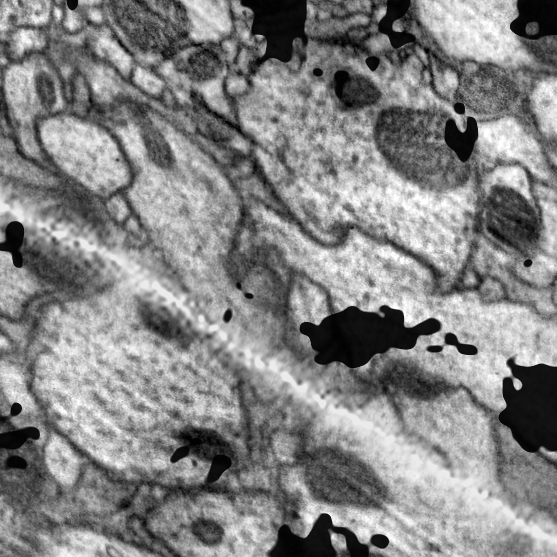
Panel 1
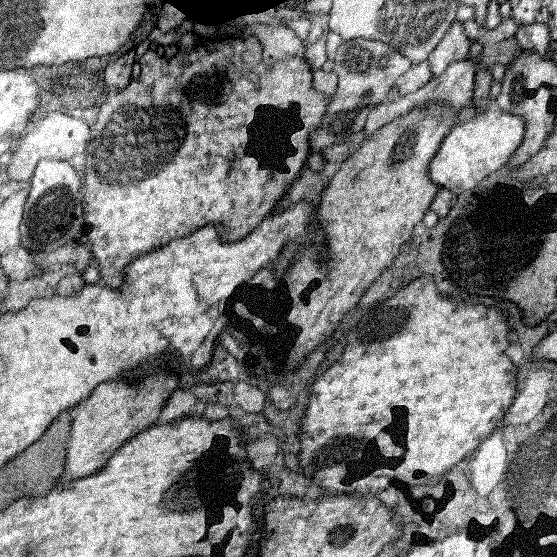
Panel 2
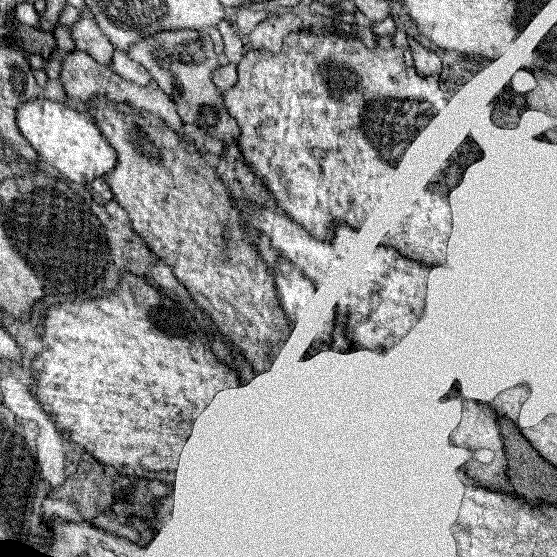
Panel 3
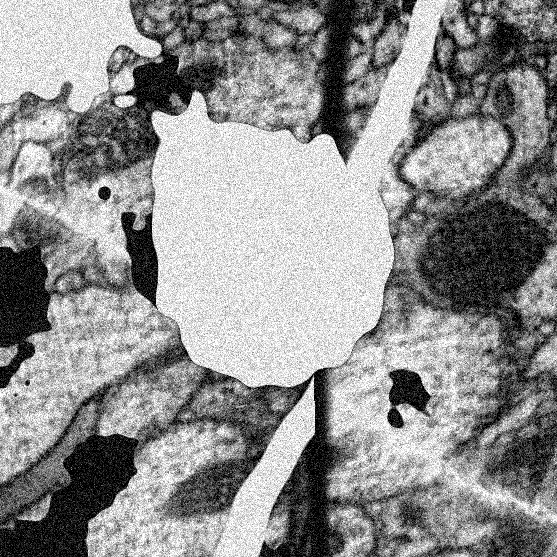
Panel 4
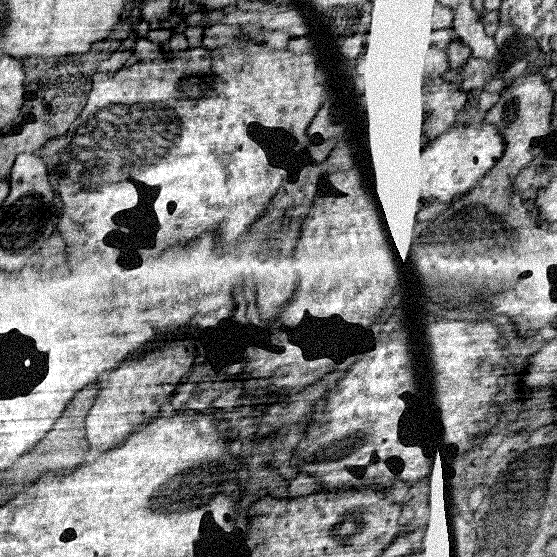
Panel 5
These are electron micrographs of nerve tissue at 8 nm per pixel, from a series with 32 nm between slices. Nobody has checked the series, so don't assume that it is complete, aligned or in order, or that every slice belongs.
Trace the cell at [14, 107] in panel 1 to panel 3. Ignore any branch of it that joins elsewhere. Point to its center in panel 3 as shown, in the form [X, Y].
[4, 78]

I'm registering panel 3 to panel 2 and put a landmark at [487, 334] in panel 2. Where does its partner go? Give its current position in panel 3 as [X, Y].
[62, 329]

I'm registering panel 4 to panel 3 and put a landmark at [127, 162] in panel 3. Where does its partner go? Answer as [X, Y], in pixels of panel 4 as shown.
[390, 173]

